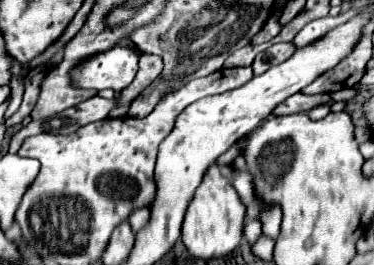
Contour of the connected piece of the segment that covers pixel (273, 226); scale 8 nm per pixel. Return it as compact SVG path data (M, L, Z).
M277 206L273 210L261 210L259 218L263 222L263 234L277 240L279 226L281 226L281 210L277 210Z

